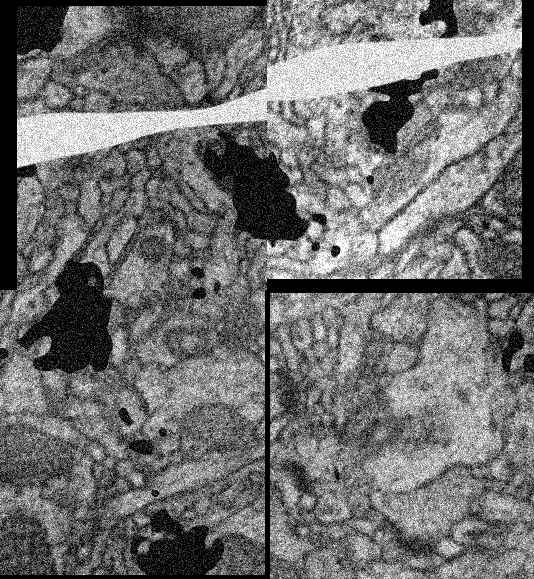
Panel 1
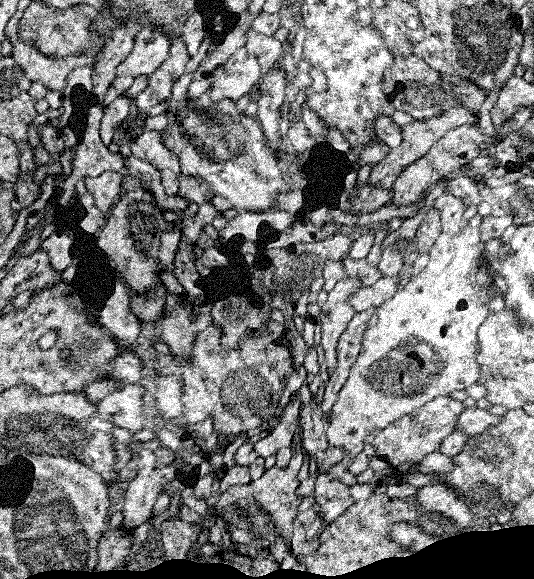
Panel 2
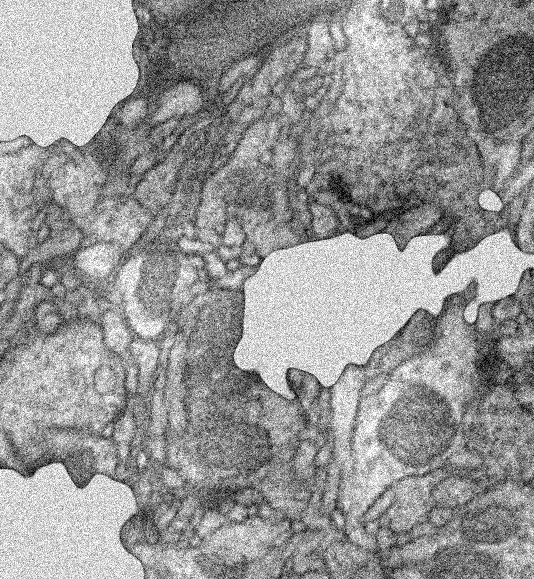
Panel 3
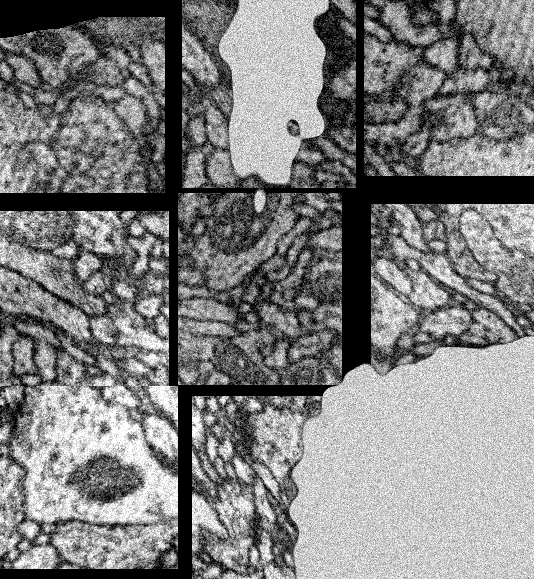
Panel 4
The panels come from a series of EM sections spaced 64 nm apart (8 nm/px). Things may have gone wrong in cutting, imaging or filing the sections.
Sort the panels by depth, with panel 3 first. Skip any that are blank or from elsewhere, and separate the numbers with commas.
3, 2, 4, 1

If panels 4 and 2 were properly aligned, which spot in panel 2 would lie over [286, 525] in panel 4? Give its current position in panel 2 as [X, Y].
[272, 426]

